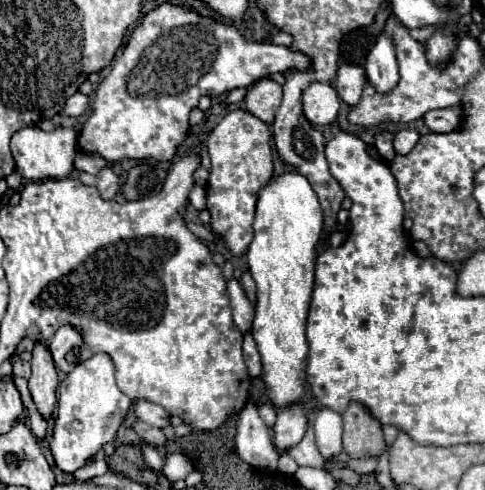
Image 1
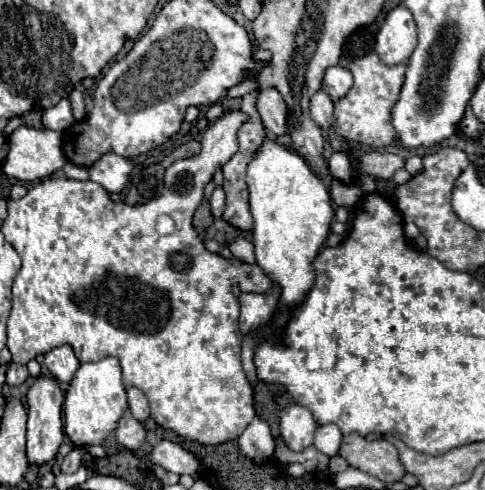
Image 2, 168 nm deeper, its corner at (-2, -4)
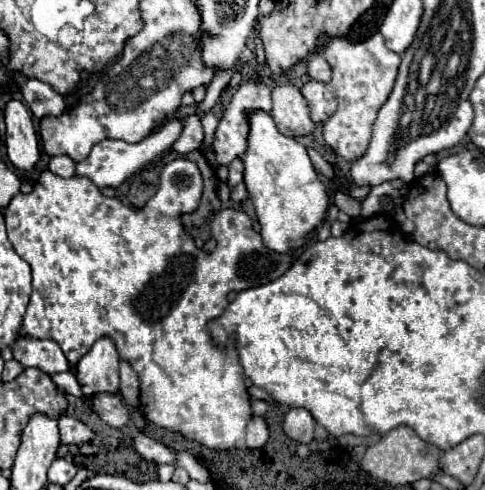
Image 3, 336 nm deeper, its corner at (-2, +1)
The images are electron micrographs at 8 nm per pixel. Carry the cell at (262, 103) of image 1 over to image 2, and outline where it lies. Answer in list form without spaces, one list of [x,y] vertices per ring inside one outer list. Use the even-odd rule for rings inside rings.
[[[269,88],[259,92],[257,110],[261,114],[261,122],[267,128],[271,136],[283,136],[285,124],[287,124],[287,104],[283,102],[283,96],[279,90]]]

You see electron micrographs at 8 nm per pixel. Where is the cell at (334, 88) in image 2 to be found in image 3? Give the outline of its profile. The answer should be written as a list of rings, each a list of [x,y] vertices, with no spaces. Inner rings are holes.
[[[321,53],[313,55],[309,61],[307,61],[307,67],[309,67],[309,75],[317,81],[323,81],[323,83],[329,83],[331,81],[331,75],[333,75],[333,69],[331,65],[325,61],[325,57]]]

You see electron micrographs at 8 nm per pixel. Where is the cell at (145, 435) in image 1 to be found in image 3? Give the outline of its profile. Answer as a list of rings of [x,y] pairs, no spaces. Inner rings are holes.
[[[95,395],[93,409],[107,425],[111,425],[113,429],[119,429],[119,431],[123,431],[131,421],[129,409],[125,407],[123,399],[117,395]]]

